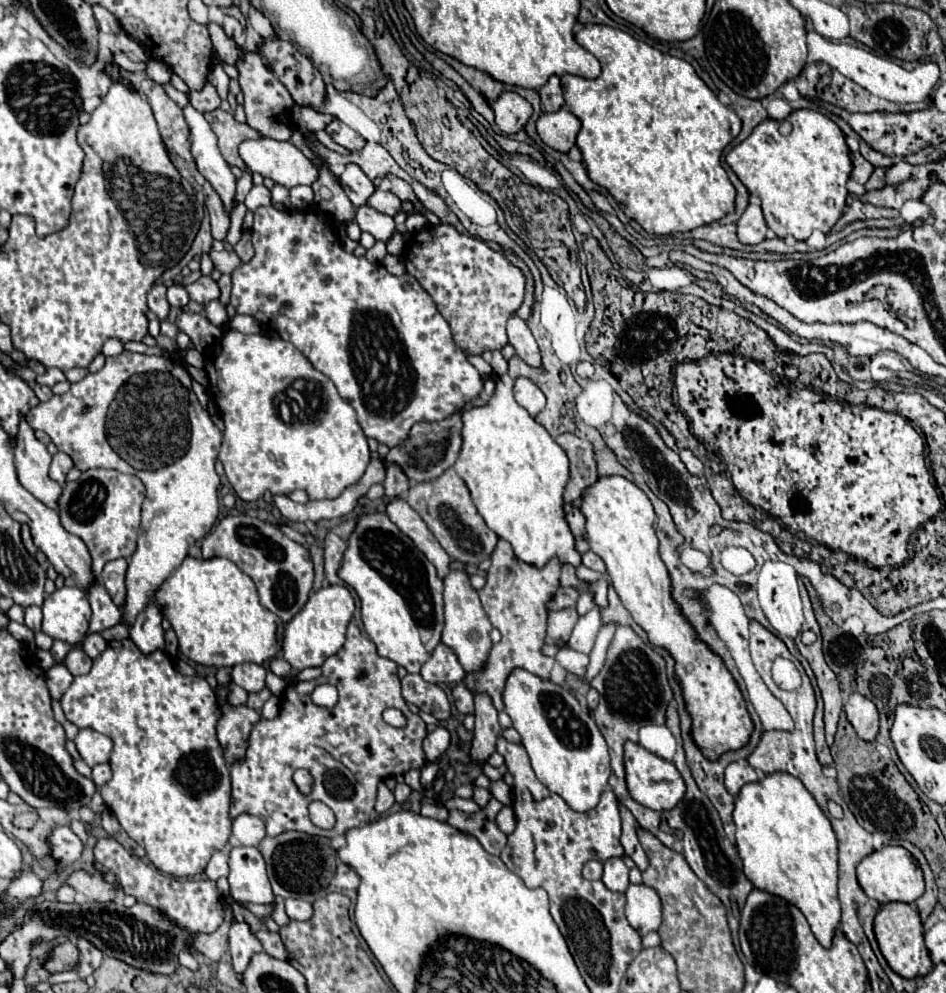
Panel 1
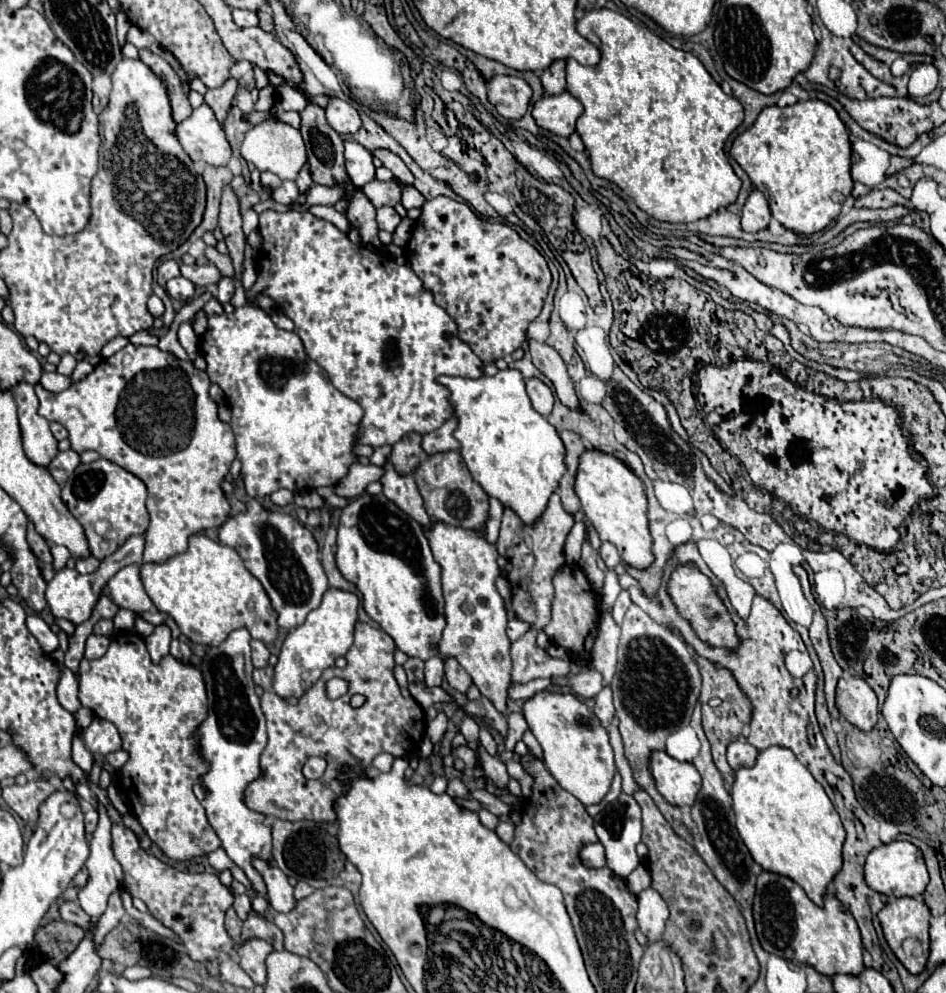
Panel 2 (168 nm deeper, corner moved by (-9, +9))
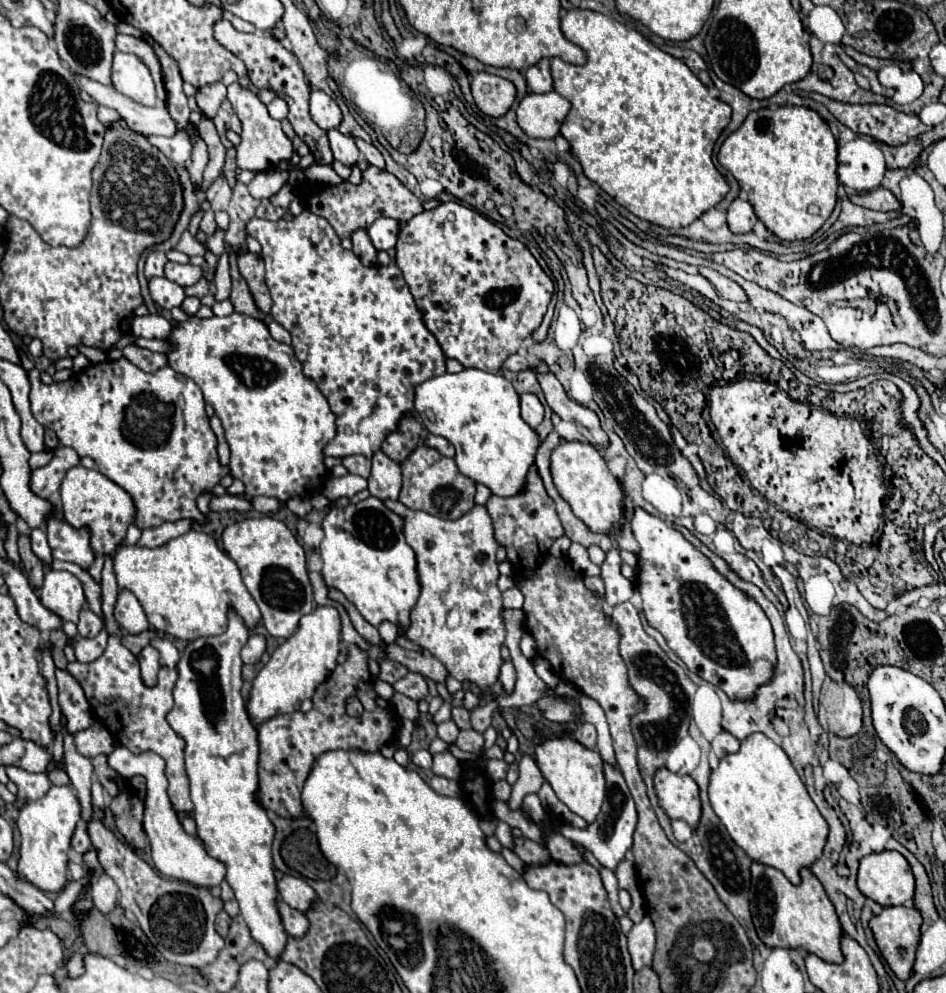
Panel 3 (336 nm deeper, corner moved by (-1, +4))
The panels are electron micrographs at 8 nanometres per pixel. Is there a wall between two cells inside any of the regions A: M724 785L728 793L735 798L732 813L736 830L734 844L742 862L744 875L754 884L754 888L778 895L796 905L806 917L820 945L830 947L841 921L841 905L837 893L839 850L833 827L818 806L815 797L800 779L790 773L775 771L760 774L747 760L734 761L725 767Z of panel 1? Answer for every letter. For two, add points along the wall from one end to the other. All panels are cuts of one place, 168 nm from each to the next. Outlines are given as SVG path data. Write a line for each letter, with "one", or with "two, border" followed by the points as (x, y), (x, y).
A: two, border (760, 774), (755, 780), (746, 782), (736, 793), (735, 797)

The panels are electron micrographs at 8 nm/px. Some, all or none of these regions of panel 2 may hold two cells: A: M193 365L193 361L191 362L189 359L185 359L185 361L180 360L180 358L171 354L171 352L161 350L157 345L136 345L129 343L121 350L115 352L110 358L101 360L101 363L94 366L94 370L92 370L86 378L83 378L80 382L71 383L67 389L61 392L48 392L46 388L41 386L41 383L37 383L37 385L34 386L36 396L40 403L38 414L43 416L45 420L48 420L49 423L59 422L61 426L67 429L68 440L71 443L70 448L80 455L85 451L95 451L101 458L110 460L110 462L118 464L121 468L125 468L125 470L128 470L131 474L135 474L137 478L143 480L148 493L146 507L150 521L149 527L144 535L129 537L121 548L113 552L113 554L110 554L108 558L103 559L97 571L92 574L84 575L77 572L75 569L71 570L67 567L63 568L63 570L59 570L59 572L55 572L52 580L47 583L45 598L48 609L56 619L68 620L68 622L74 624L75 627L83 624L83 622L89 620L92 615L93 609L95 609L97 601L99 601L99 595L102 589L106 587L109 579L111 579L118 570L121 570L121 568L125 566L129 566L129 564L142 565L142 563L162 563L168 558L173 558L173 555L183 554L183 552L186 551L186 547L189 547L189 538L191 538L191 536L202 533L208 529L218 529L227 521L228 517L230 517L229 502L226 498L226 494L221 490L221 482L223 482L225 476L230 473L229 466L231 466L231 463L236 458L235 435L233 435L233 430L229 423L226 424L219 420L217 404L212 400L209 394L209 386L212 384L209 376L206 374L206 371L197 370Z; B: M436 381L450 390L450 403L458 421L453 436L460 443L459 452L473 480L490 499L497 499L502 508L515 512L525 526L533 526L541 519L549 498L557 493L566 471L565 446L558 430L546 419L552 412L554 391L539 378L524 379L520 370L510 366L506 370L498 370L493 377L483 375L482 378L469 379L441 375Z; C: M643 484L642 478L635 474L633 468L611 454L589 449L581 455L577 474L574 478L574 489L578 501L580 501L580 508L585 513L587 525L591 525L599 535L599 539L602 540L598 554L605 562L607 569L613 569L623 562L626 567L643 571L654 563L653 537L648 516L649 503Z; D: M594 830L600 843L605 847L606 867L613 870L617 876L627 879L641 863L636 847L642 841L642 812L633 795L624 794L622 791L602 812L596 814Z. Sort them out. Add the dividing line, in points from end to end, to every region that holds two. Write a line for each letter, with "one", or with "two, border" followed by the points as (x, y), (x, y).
A: two, border (144, 535), (143, 549), (142, 562)
B: two, border (526, 379), (524, 384), (528, 398), (531, 404), (545, 417)
C: two, border (602, 542), (608, 541), (612, 543), (622, 561)
D: one

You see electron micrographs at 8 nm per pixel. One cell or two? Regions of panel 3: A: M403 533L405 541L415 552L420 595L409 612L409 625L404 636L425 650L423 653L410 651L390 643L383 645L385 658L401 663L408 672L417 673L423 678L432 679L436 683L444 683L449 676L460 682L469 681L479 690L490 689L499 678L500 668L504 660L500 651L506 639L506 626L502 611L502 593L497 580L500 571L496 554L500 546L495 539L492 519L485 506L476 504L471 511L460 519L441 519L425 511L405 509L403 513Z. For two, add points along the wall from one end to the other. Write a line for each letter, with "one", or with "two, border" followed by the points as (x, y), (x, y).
A: two, border (425, 651), (432, 654), (442, 664), (448, 674)

